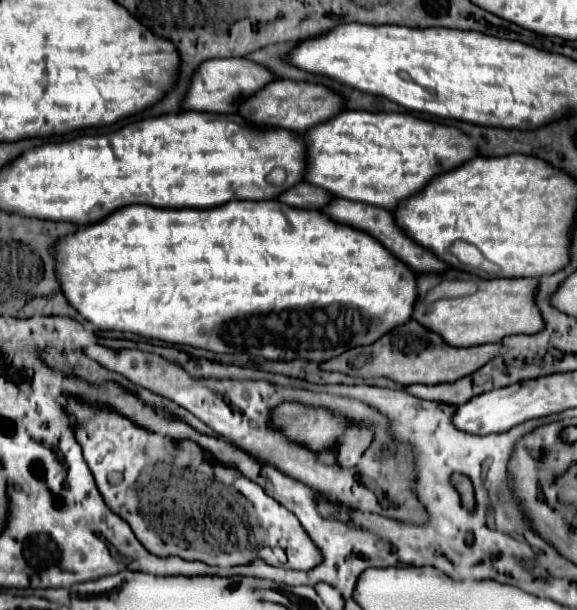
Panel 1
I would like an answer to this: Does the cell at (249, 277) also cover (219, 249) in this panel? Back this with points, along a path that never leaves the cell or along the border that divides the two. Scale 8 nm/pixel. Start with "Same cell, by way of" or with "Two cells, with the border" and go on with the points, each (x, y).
Same cell, by way of (249, 275), (226, 267)

